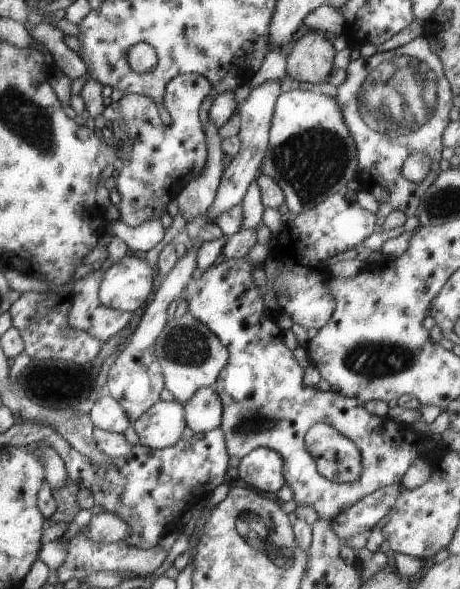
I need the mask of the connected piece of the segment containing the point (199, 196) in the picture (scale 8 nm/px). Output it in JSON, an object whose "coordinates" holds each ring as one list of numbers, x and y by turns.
{"coordinates":[[208,120,206,125,206,143,208,144,208,157,204,171,192,179,190,183,176,196,178,209,185,221,192,221,194,217,205,215,214,203,218,186,224,171,222,165,226,154,221,148,221,138,218,128]]}

